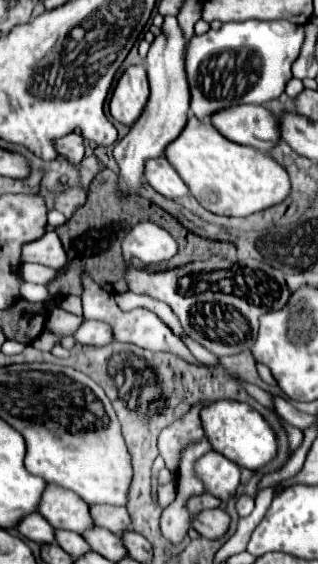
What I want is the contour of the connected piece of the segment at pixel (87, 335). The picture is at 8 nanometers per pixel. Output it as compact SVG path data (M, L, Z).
M86 319L80 329L74 333L78 343L84 345L108 345L114 341L114 331L110 331L108 323L102 321L94 321L94 319Z

